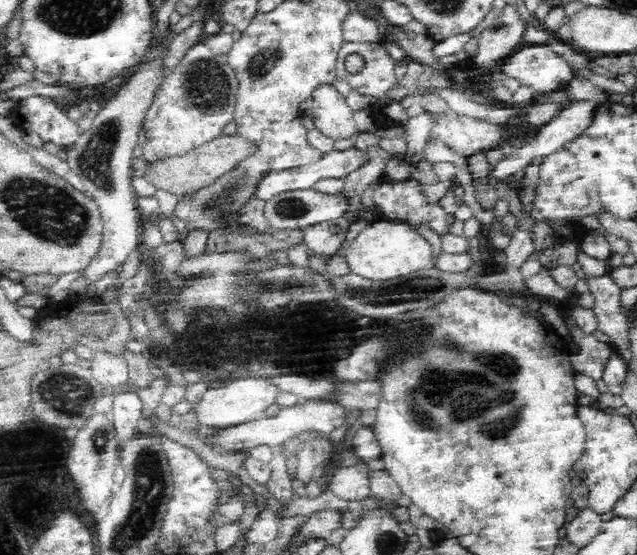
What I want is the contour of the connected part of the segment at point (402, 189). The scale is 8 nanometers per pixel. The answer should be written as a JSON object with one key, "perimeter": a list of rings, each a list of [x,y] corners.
{"perimeter":[[[383,177],[373,193],[373,202],[379,218],[400,220],[414,227],[428,225],[438,235],[444,234],[456,221],[438,203],[430,205],[420,193],[420,183],[413,178],[392,181]]]}

